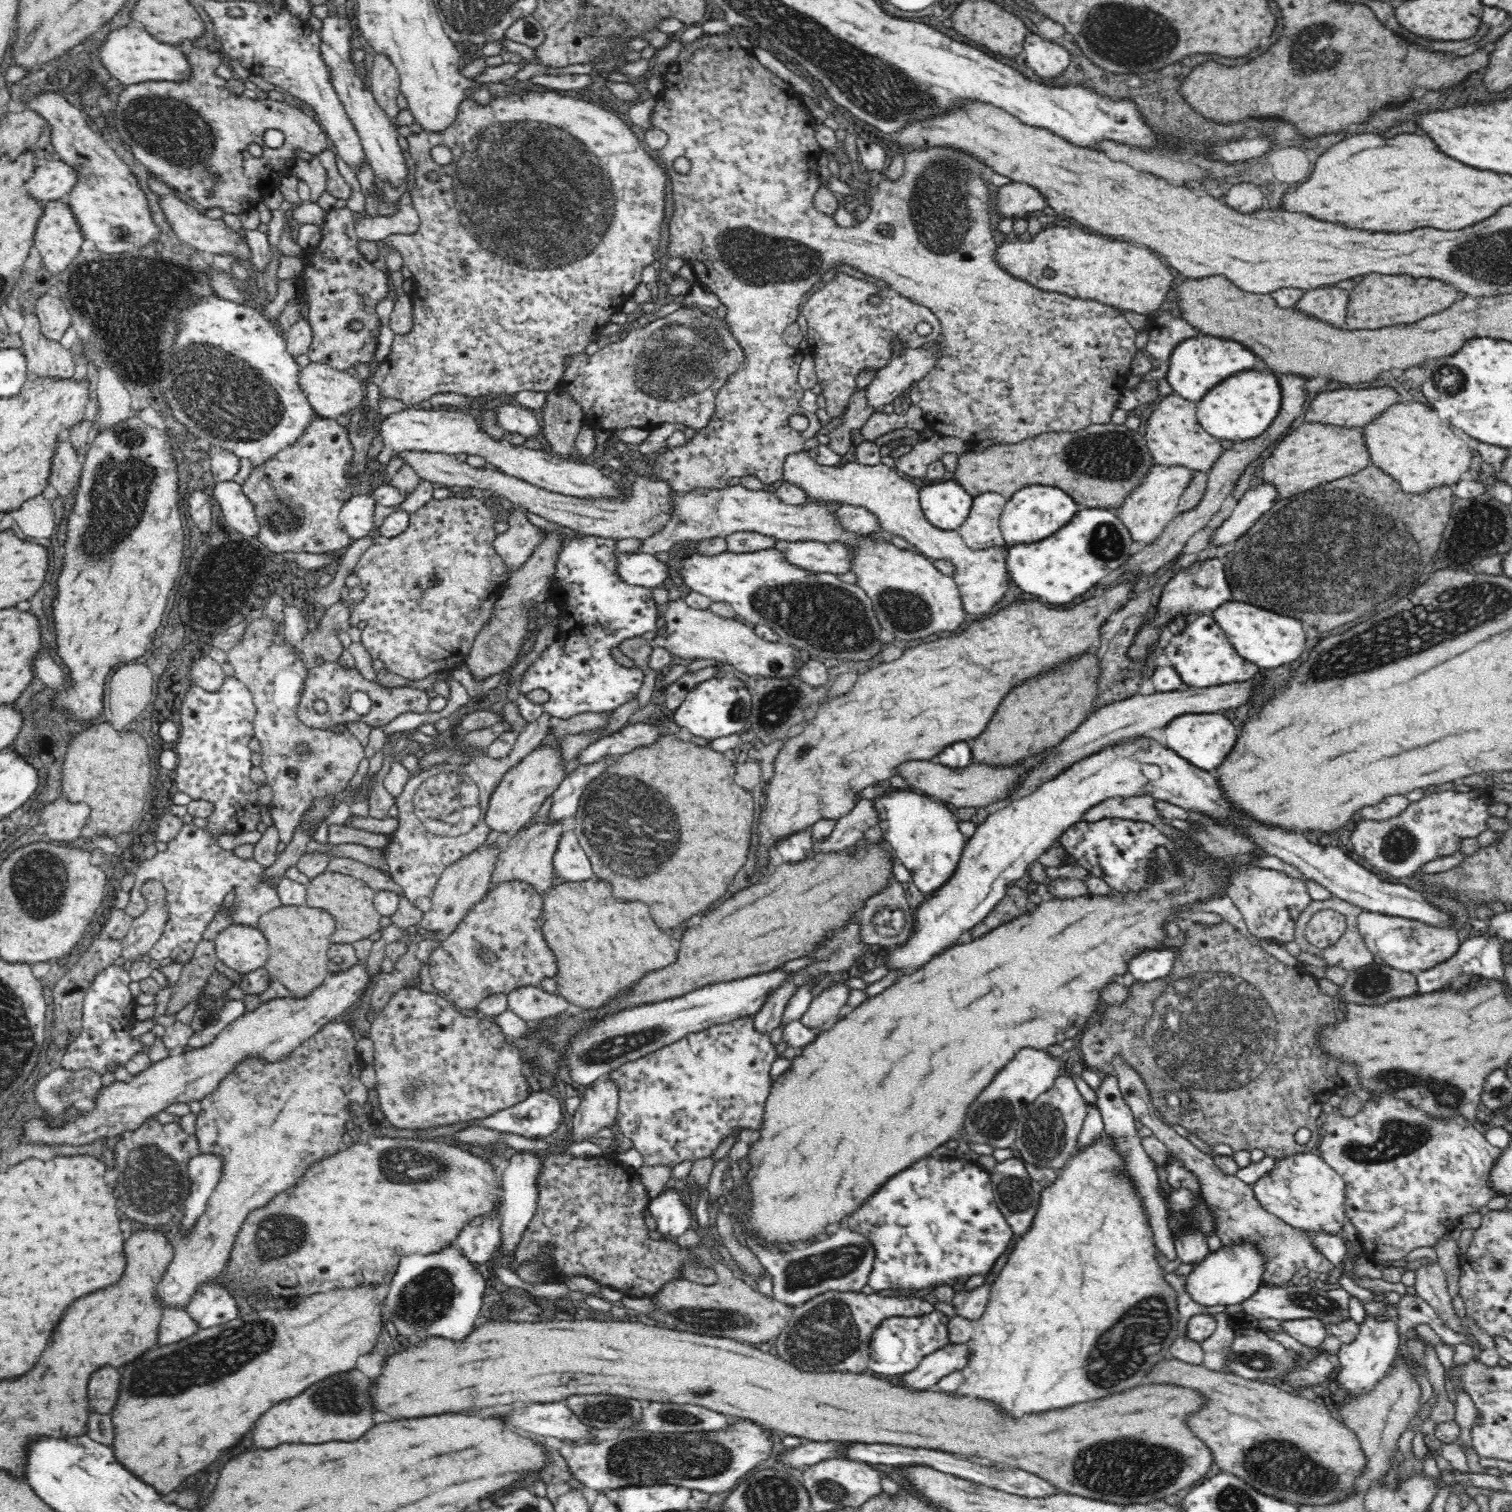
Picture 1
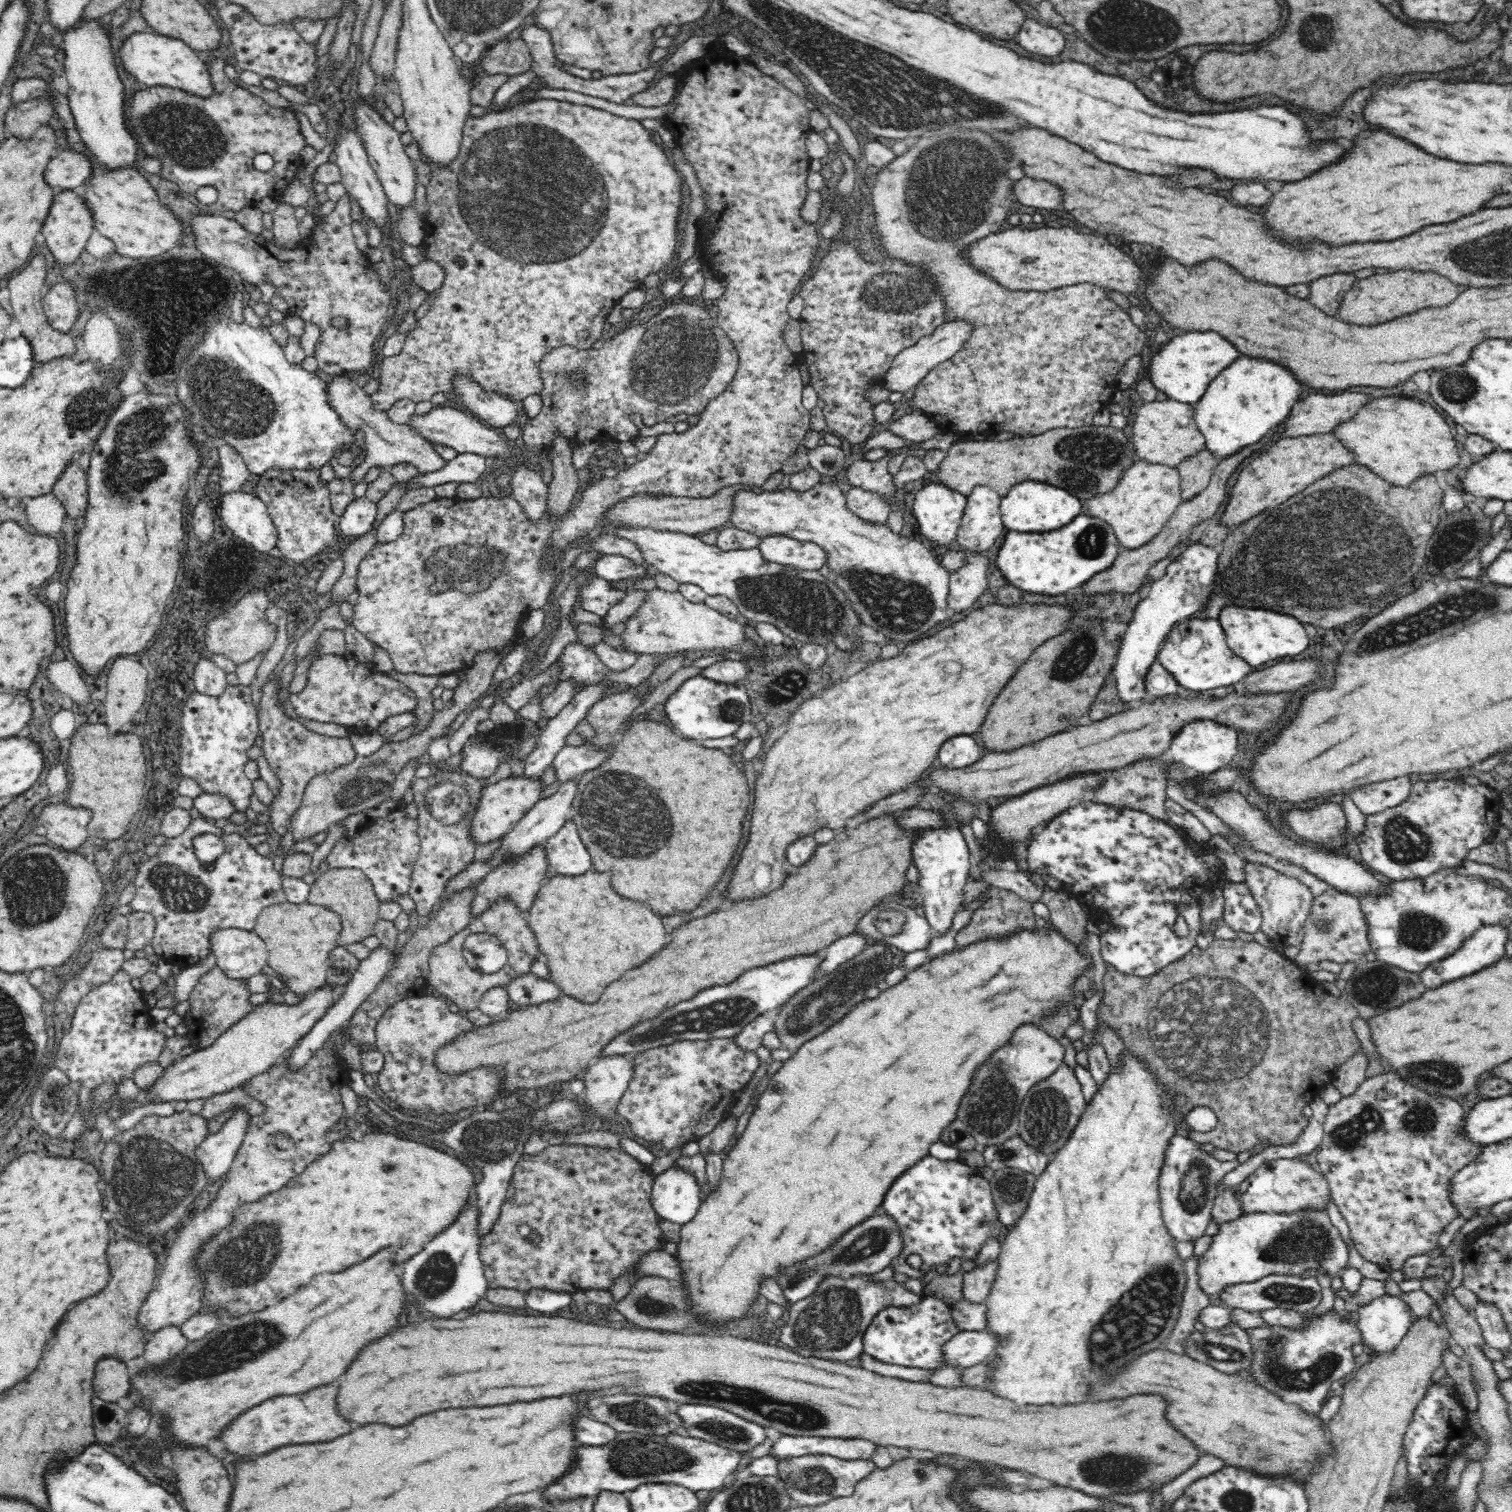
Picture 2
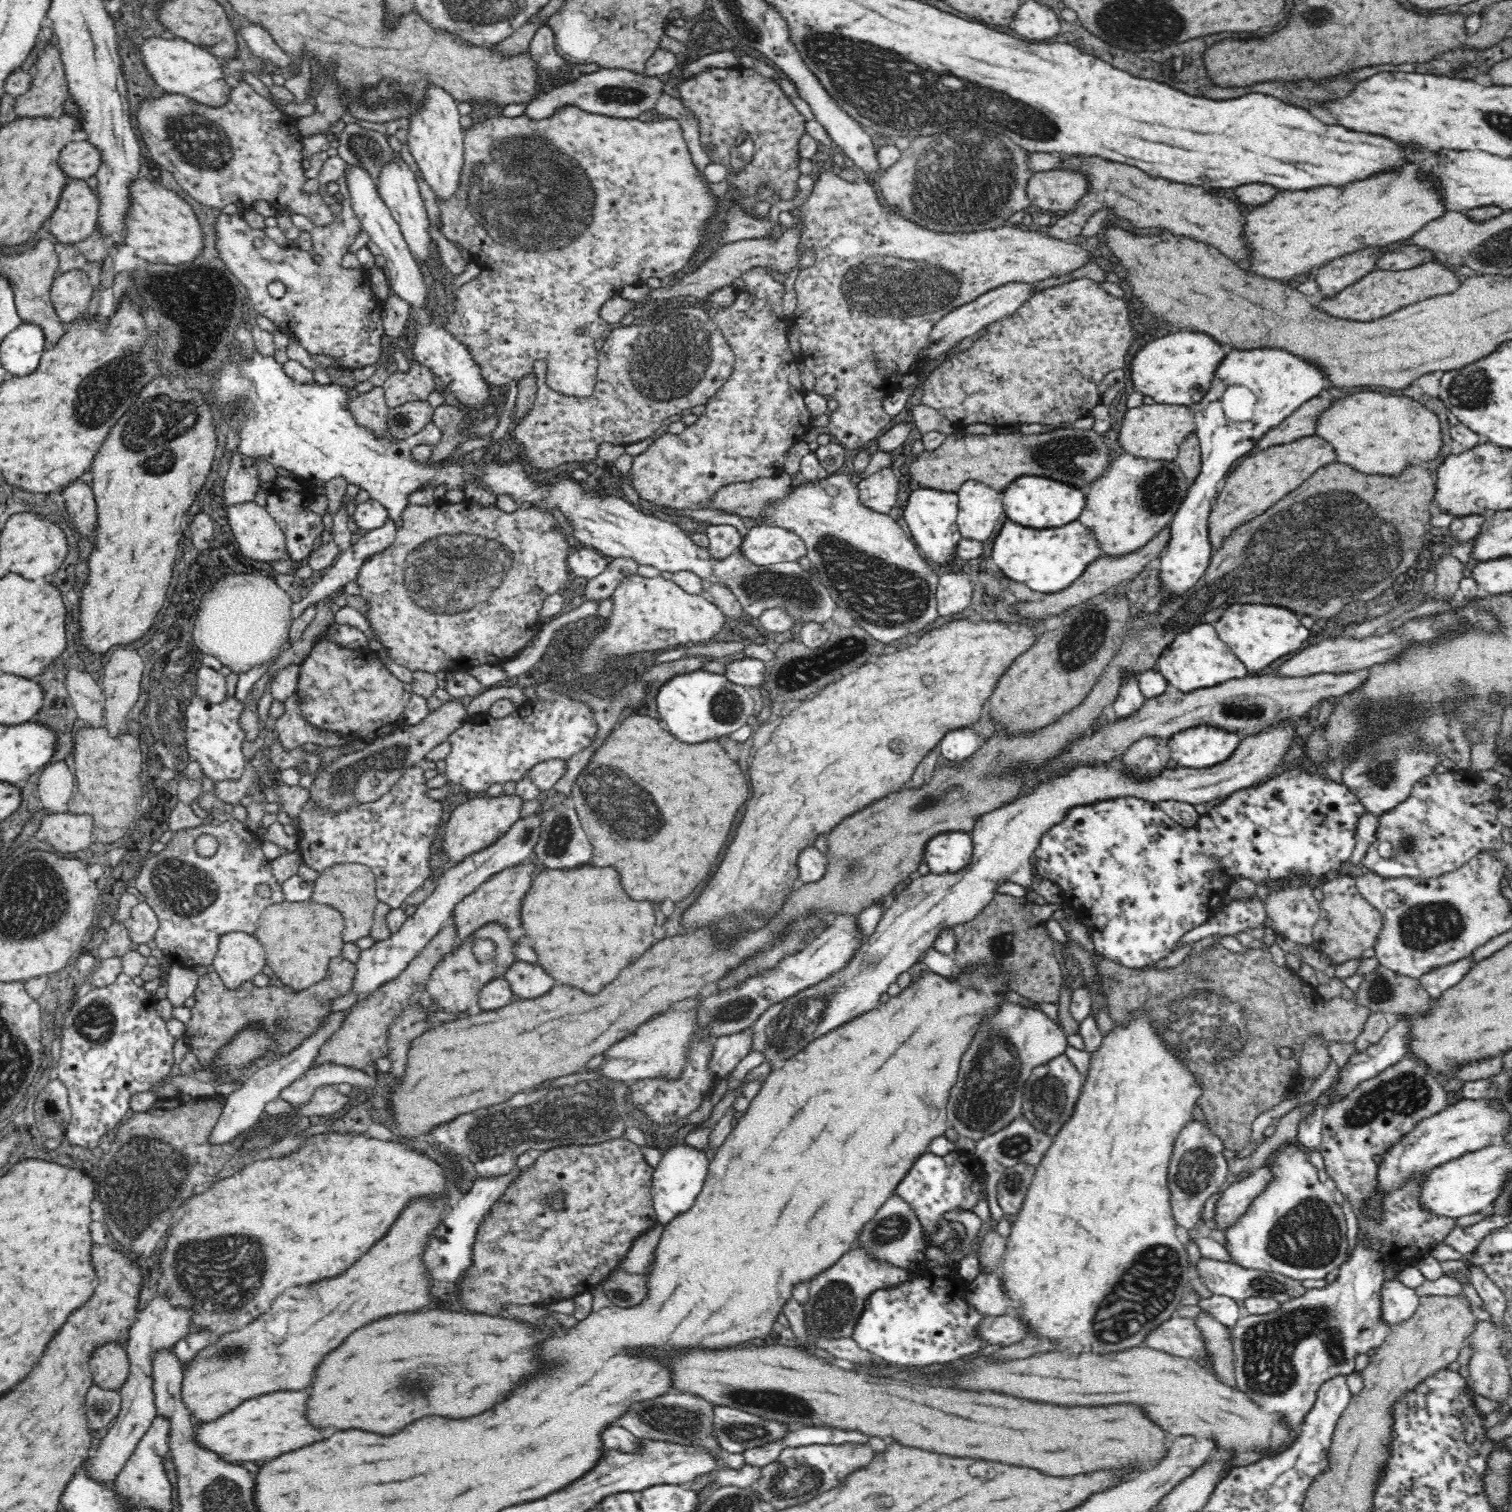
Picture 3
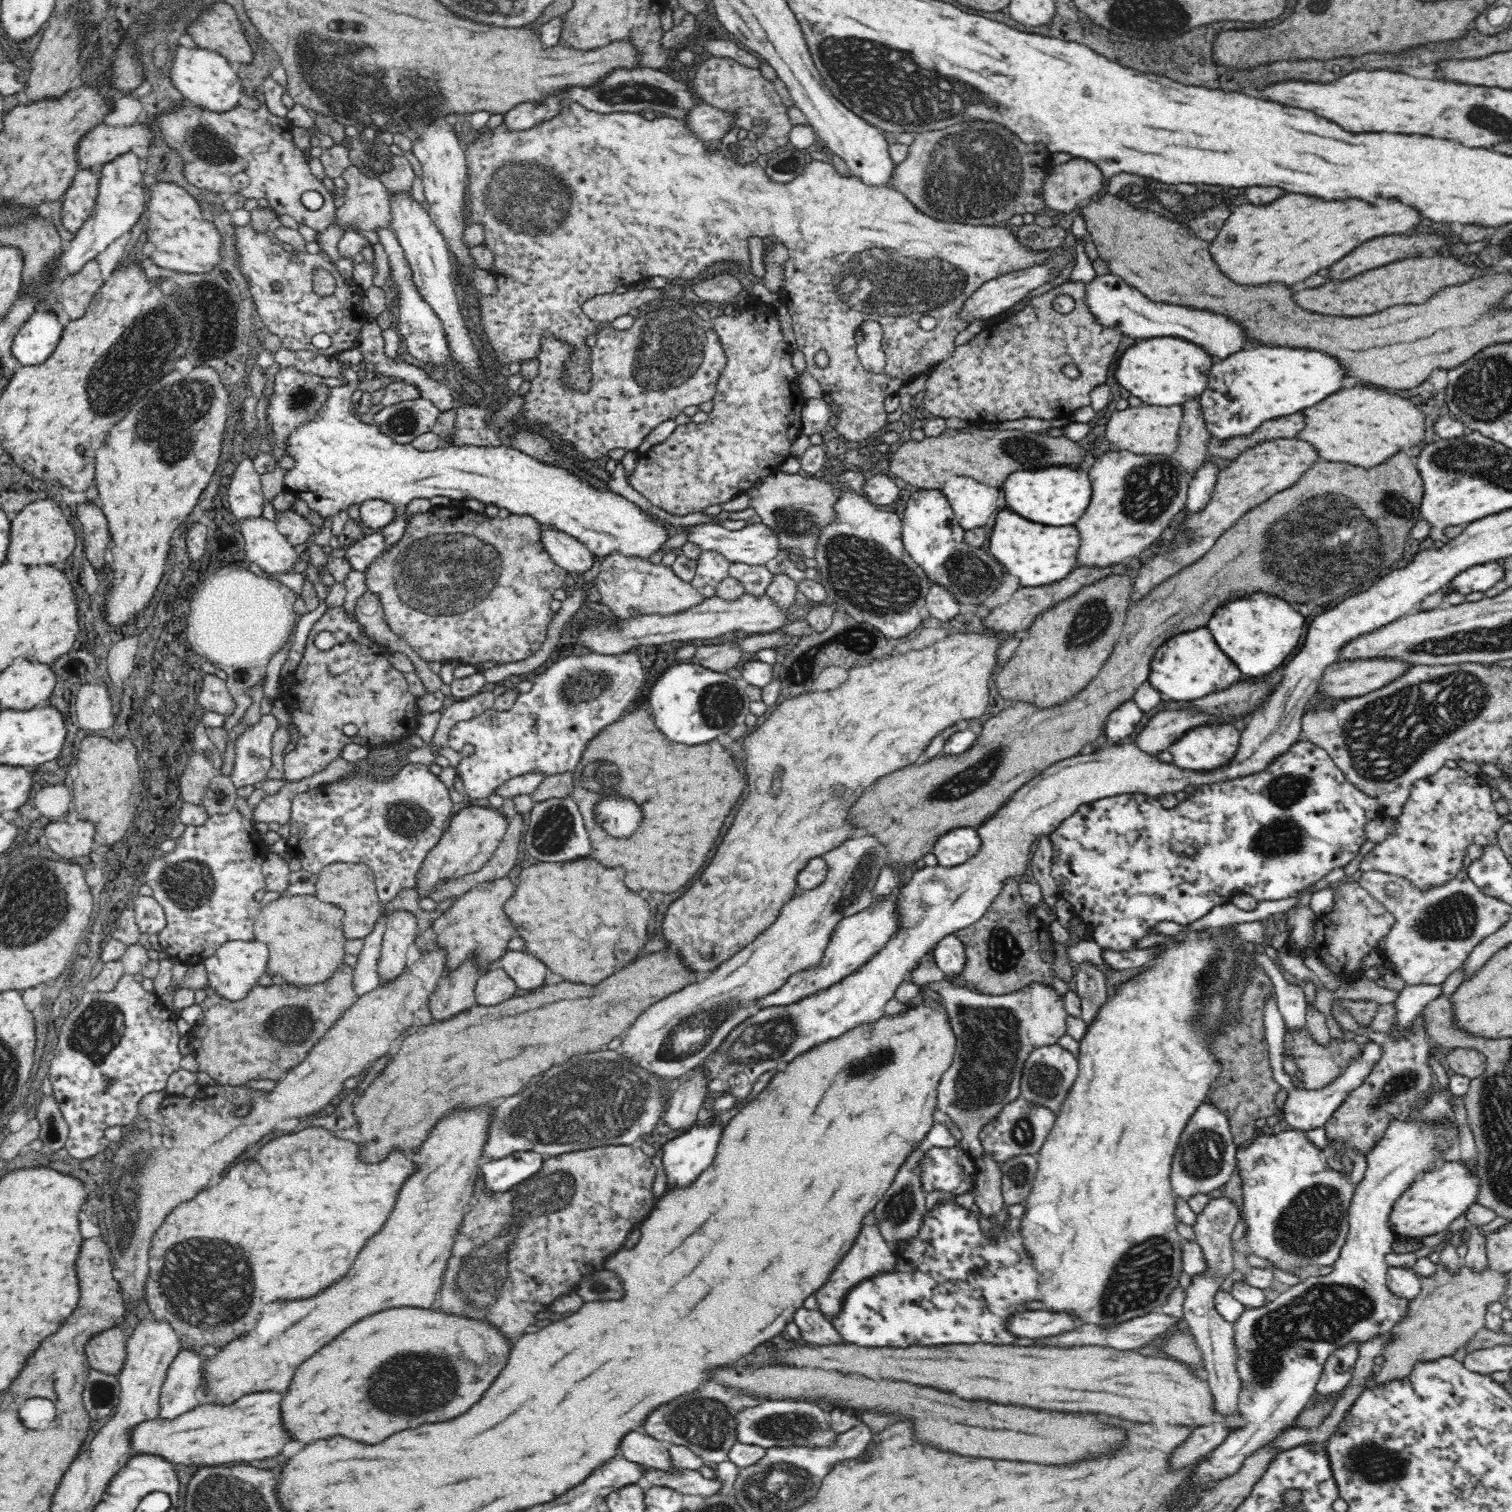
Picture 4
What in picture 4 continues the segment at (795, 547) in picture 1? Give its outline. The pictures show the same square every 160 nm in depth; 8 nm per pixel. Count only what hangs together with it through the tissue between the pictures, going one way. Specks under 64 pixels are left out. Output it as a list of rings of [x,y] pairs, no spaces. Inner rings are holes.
[[[647,515],[655,524],[659,524],[667,536],[678,536],[678,534],[686,534],[686,542],[694,544],[699,550],[718,552],[726,560],[733,563],[746,563],[753,565],[764,565],[777,555],[777,535],[774,534],[765,524],[758,520],[748,523],[741,530],[728,530],[723,525],[718,524],[694,524],[694,526],[674,526],[664,522],[662,518]]]

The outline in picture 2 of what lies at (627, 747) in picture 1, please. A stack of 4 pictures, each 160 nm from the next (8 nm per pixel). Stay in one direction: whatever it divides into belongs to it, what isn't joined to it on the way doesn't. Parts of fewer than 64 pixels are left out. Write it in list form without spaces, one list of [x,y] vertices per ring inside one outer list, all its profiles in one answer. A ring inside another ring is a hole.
[[[589,744],[582,747],[563,747],[550,764],[553,766],[556,782],[564,784],[568,780],[577,780],[581,774],[596,768],[606,759],[611,748],[612,746],[608,751],[598,751]]]

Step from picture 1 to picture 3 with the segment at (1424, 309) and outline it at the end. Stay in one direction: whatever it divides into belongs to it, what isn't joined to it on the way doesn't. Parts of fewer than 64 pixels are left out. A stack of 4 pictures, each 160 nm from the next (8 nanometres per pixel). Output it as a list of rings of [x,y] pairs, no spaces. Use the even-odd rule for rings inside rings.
[[[1426,262],[1410,270],[1374,270],[1360,278],[1358,282],[1350,284],[1342,292],[1330,298],[1322,298],[1318,308],[1330,316],[1348,318],[1348,320],[1374,320],[1380,318],[1414,302],[1420,302],[1428,296],[1436,296],[1442,292],[1454,292],[1460,286],[1460,280],[1455,272],[1444,268],[1438,262]]]

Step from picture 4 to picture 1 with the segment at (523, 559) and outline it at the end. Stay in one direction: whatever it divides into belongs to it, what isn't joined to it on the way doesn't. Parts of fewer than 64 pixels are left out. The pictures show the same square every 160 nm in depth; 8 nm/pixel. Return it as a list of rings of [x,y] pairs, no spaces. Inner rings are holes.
[[[736,31],[730,34],[703,34],[695,41],[682,43],[682,48],[667,70],[664,76],[664,88],[656,99],[656,104],[650,116],[651,128],[664,131],[668,135],[668,143],[661,150],[655,150],[663,168],[670,175],[672,185],[672,201],[674,202],[674,214],[668,224],[668,237],[670,242],[666,248],[666,255],[682,257],[693,269],[696,282],[701,286],[710,288],[719,298],[721,304],[726,306],[724,325],[737,339],[743,352],[743,361],[739,369],[734,372],[730,380],[719,388],[715,398],[714,414],[706,426],[695,432],[695,436],[684,444],[670,447],[666,452],[658,455],[654,464],[645,467],[646,473],[655,481],[663,481],[676,495],[689,495],[691,492],[709,488],[710,490],[722,490],[728,487],[730,478],[742,478],[755,476],[763,483],[781,481],[784,474],[784,463],[789,454],[804,450],[804,442],[811,437],[816,437],[821,423],[814,413],[807,412],[800,404],[804,389],[797,380],[796,362],[801,356],[800,350],[784,342],[783,332],[788,324],[797,320],[800,308],[800,299],[810,289],[814,288],[830,268],[845,264],[858,269],[866,276],[882,280],[896,287],[902,296],[926,305],[938,317],[942,332],[937,340],[941,341],[942,358],[938,360],[929,375],[910,388],[910,400],[925,414],[927,425],[940,435],[956,436],[962,440],[971,441],[973,444],[990,439],[994,444],[1014,444],[1024,439],[1034,438],[1044,432],[1072,432],[1079,431],[1093,424],[1106,424],[1111,422],[1115,404],[1125,387],[1127,378],[1130,376],[1130,363],[1133,356],[1138,352],[1136,348],[1136,330],[1126,321],[1123,312],[1112,305],[1098,299],[1088,297],[1073,297],[1066,293],[1046,292],[1024,282],[1015,279],[998,267],[993,261],[993,250],[997,247],[994,242],[995,230],[992,230],[992,191],[988,188],[988,182],[984,184],[984,172],[988,170],[985,160],[973,156],[972,153],[950,146],[932,146],[930,150],[920,152],[908,152],[904,156],[904,172],[898,180],[890,180],[882,176],[878,185],[874,187],[870,201],[873,211],[867,219],[850,228],[838,228],[831,216],[818,213],[814,209],[812,200],[818,187],[821,185],[818,175],[818,160],[820,149],[815,136],[818,125],[811,113],[806,109],[800,95],[793,87],[780,79],[775,73],[769,71],[753,56],[747,45],[743,43]],[[678,158],[688,158],[690,170],[686,174],[678,174],[674,168],[674,162]],[[794,414],[806,416],[809,420],[808,428],[798,432],[790,426],[790,420]],[[433,498],[409,513],[405,532],[394,538],[374,538],[352,570],[366,595],[353,603],[350,621],[359,624],[362,644],[374,659],[383,661],[385,670],[417,681],[435,672],[450,672],[465,662],[476,636],[494,617],[496,603],[513,575],[494,548],[494,540],[499,536],[496,524],[508,518],[508,511],[492,510],[484,504],[484,499]]]

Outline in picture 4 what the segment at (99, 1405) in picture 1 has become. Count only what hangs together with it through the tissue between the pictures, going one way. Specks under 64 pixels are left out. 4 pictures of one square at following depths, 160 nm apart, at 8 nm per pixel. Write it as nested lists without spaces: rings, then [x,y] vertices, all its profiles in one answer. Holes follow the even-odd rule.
[[[116,1324],[86,1339],[86,1360],[90,1367],[118,1376],[125,1361],[126,1344],[124,1331]]]

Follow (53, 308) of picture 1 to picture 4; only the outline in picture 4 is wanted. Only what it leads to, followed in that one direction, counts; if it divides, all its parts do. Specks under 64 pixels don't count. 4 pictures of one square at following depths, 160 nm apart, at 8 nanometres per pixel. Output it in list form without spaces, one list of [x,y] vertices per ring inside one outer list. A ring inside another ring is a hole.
[[[94,259],[78,277],[64,280],[61,284],[61,303],[71,320],[82,318],[92,298],[98,292],[98,262]]]

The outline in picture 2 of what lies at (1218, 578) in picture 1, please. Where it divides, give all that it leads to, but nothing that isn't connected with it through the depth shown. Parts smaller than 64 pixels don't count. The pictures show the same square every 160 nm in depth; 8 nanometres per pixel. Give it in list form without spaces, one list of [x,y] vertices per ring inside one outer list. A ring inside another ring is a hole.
[[[1200,541],[1184,542],[1186,548],[1176,558],[1171,558],[1172,562],[1166,566],[1166,574],[1155,582],[1150,581],[1145,587],[1137,603],[1135,616],[1122,635],[1121,646],[1110,672],[1115,677],[1116,694],[1122,704],[1144,700],[1148,670],[1157,659],[1170,630],[1202,609],[1202,604],[1205,604],[1211,592],[1219,554],[1210,545]]]

